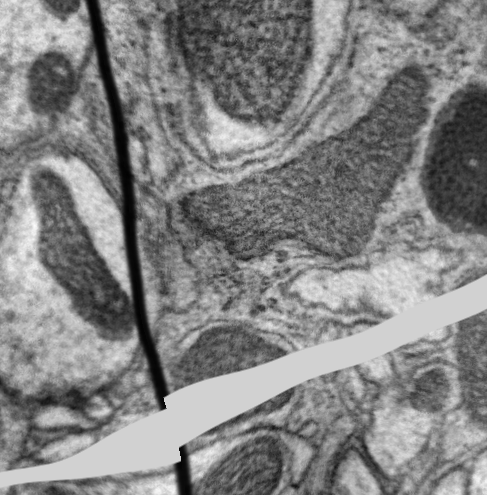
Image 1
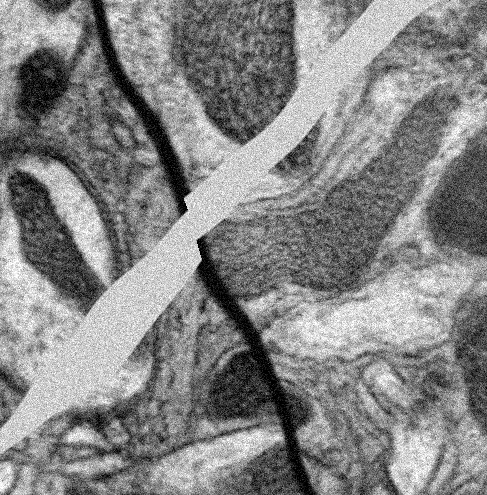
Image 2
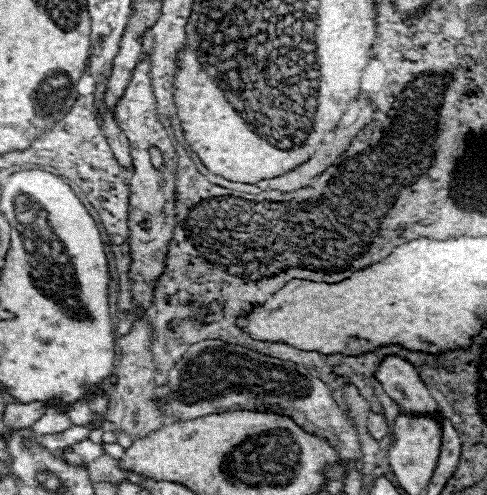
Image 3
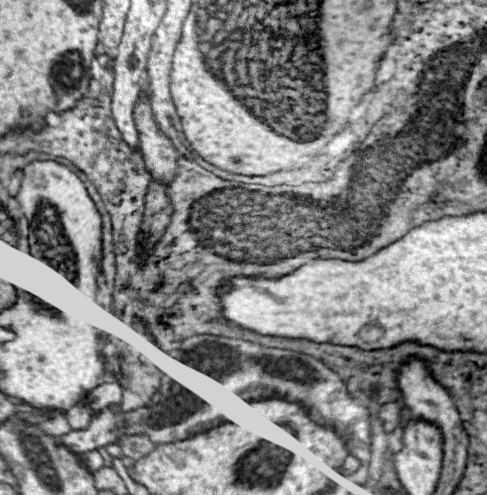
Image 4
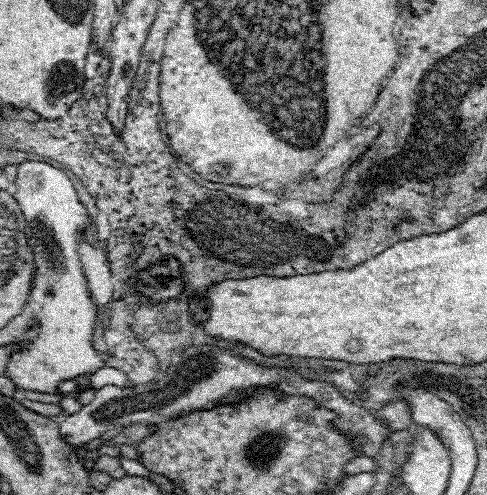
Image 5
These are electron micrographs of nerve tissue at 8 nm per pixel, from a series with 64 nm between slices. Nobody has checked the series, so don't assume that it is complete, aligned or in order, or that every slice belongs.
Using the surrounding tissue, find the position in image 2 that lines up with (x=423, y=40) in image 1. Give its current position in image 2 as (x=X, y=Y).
(x=450, y=71)

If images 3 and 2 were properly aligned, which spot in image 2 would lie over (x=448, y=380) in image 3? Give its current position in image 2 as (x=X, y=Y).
(x=440, y=392)

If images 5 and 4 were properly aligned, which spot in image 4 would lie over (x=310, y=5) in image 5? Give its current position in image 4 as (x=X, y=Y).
(x=301, y=10)

